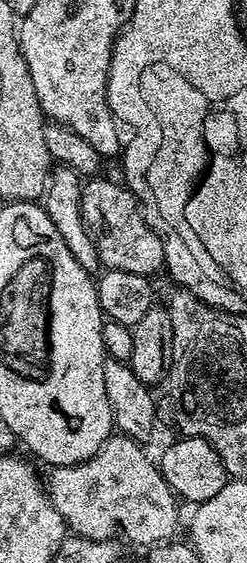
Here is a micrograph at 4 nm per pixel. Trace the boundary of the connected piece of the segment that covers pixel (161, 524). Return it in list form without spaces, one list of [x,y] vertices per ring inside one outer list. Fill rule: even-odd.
[[[111,435],[87,461],[78,465],[55,465],[49,470],[50,478],[44,484],[49,492],[50,501],[66,520],[66,528],[71,534],[87,537],[93,541],[109,541],[117,538],[121,531],[134,545],[154,547],[166,543],[178,529],[179,498],[170,490],[170,485],[162,477],[161,468],[145,453],[139,442],[125,435]]]

